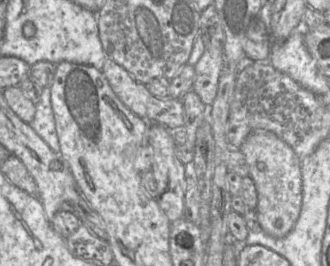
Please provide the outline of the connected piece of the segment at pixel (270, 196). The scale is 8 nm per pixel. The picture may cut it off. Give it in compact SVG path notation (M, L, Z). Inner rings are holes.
M254 130L239 150L245 156L249 177L256 187L258 203L255 211L261 229L272 237L285 237L294 227L301 211L301 160L291 146L267 130Z

